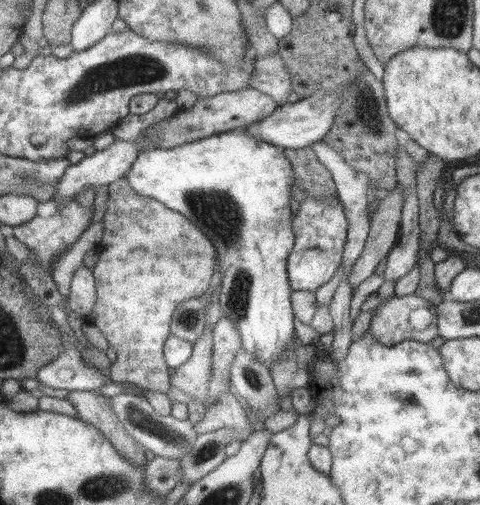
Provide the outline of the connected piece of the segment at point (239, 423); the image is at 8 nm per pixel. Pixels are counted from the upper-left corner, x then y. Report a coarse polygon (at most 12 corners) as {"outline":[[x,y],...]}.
{"outline":[[230,391],[193,425],[198,436],[234,428],[240,441],[254,434],[246,406]]}

